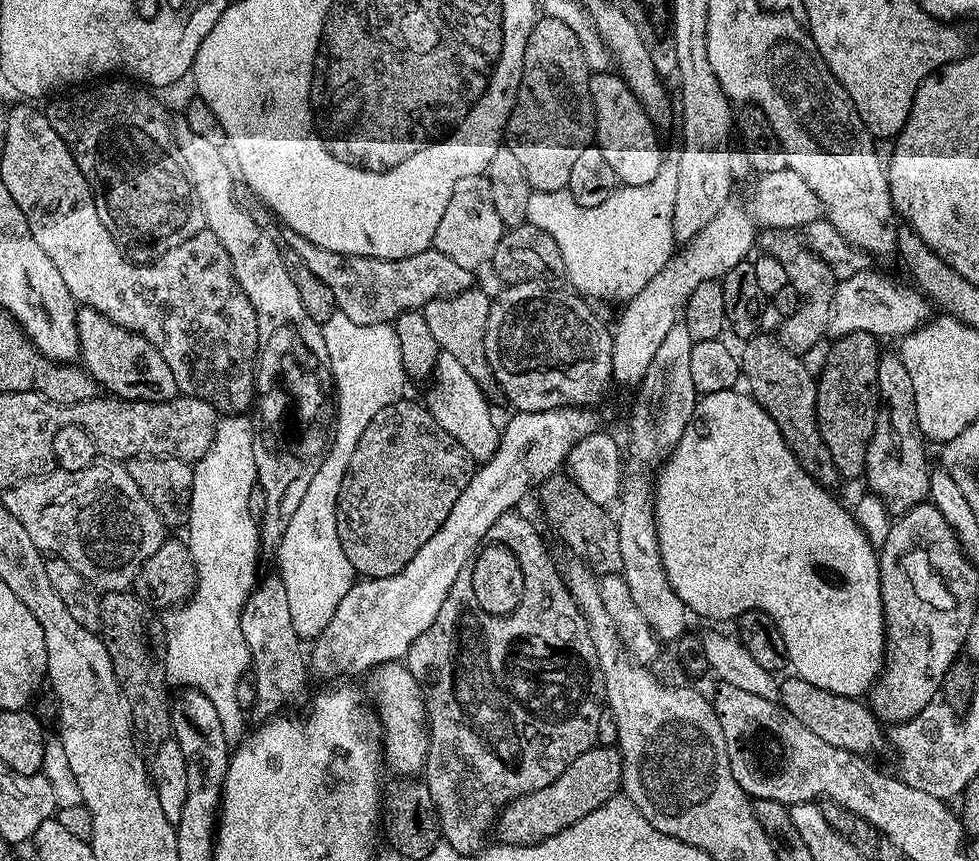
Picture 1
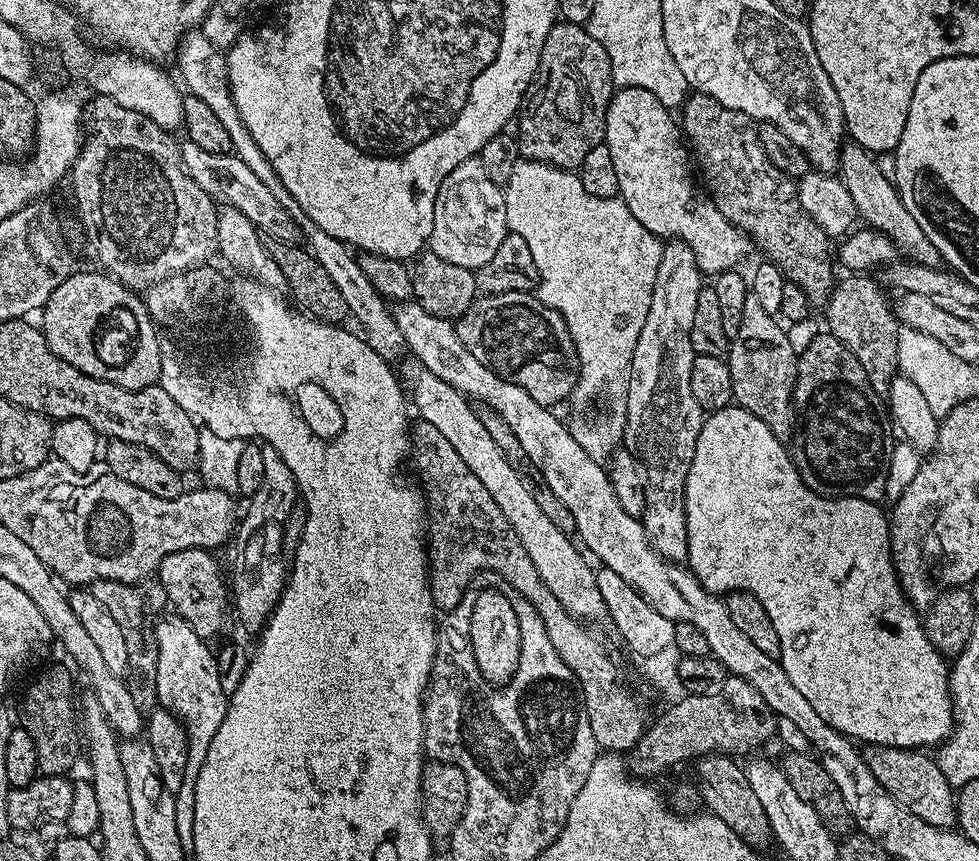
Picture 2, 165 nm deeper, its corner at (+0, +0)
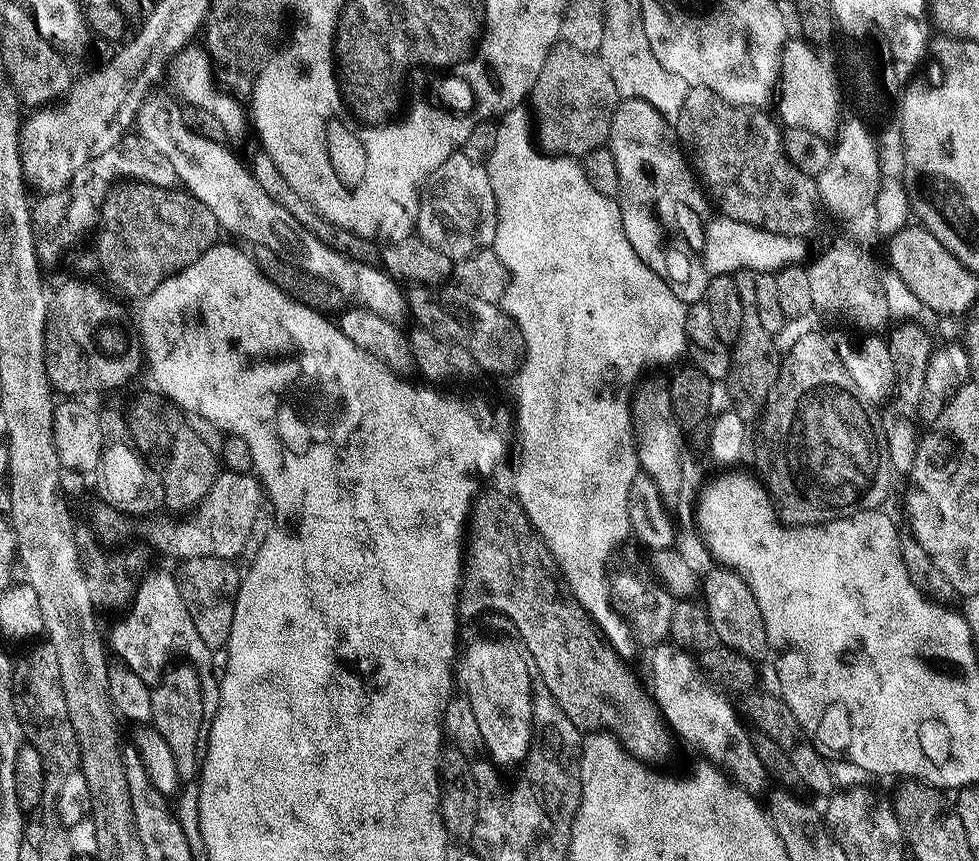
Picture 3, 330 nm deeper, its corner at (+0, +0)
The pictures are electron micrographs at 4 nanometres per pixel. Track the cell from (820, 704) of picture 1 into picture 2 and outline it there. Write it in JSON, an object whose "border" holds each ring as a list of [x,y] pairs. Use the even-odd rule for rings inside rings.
{"border":[[[868,746],[862,753],[874,778],[878,778],[883,788],[910,814],[922,818],[922,822],[930,822],[930,826],[935,828],[951,829],[956,824],[954,789],[946,782],[942,770],[927,751]]]}

